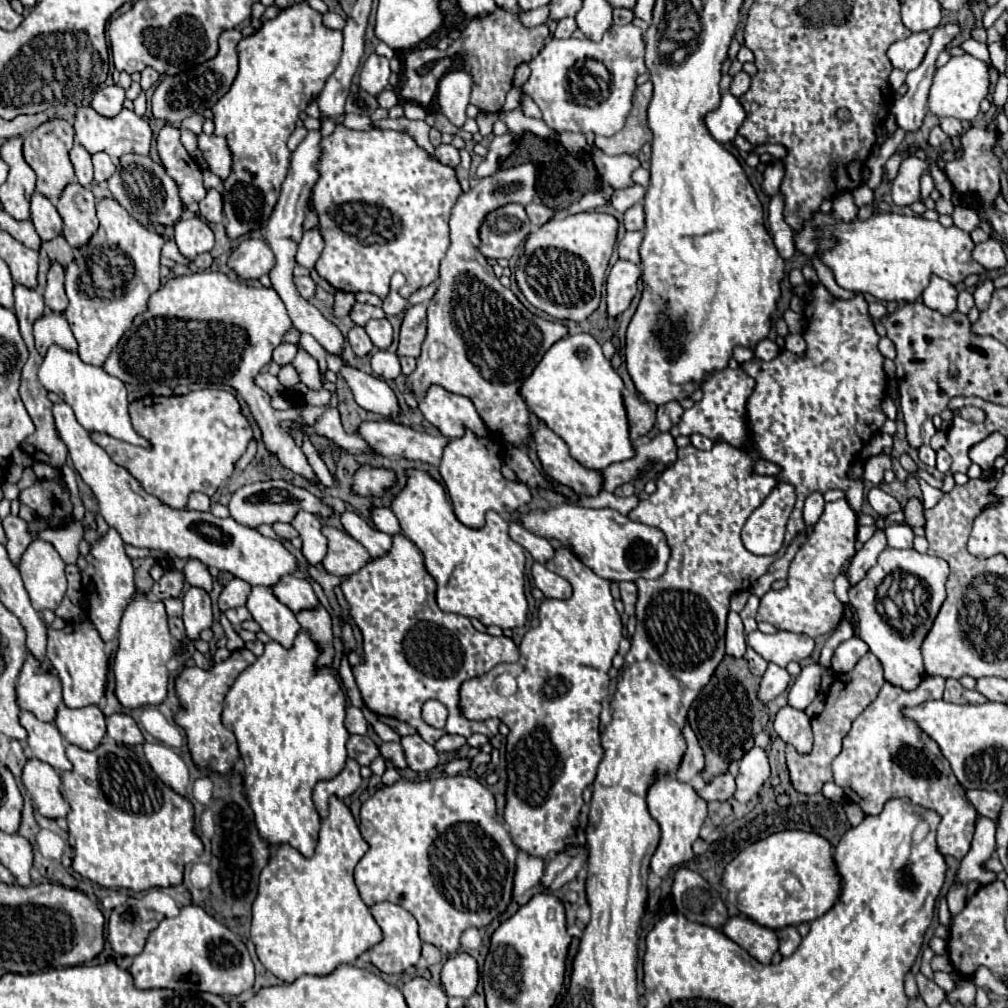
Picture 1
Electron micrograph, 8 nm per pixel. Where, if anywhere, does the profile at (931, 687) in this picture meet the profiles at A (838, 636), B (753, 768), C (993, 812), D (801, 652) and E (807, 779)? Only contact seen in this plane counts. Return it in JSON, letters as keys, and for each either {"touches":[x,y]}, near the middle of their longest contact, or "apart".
{"A":"apart","B":"apart","C":{"touches":[971,803]},"D":"apart","E":{"touches":[850,728]}}

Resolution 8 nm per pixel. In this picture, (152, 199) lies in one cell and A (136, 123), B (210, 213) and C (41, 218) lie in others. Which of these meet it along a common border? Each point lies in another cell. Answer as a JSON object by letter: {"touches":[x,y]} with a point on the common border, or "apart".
{"A":{"touches":[132,152]},"B":"apart","C":"apart"}

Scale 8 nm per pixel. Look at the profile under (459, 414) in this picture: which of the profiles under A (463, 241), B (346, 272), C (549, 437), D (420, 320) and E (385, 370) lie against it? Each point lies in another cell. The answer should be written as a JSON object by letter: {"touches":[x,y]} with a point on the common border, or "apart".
{"A":{"touches":[460,395]},"B":"apart","C":"apart","D":"apart","E":"apart"}

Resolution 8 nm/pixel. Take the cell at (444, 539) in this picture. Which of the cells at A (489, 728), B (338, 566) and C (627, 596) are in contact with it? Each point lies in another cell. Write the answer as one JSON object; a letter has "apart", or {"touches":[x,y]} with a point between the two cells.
{"A":{"touches":[432,578]},"B":"apart","C":"apart"}

